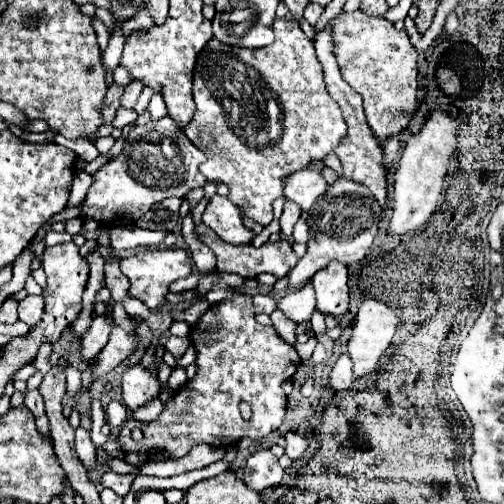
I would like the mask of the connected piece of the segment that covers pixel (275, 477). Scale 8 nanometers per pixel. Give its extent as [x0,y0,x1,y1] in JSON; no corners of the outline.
[244,449,284,491]

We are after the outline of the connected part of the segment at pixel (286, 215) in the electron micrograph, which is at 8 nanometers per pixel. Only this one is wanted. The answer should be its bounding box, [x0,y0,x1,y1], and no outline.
[280,201,300,237]

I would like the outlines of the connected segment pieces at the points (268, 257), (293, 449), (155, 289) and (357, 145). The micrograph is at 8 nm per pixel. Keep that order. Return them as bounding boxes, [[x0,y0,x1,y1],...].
[[196,225,298,278],[284,431,308,459],[120,247,192,309],[314,23,386,207]]

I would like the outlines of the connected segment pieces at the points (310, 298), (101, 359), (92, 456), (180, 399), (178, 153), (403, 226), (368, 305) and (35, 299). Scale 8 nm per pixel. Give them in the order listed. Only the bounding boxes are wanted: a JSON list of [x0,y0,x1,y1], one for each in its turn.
[[278,285,316,321],[94,323,138,379],[76,427,104,471],[118,293,300,459],[80,115,206,225],[388,107,458,237],[348,299,398,377],[18,295,44,327]]

